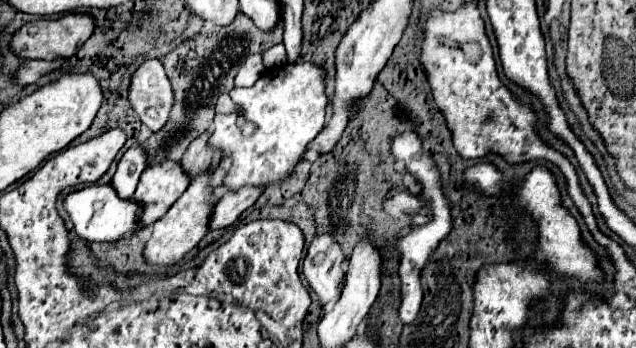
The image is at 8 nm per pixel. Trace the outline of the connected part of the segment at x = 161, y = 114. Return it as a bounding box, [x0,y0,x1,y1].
[127,58,173,132]

